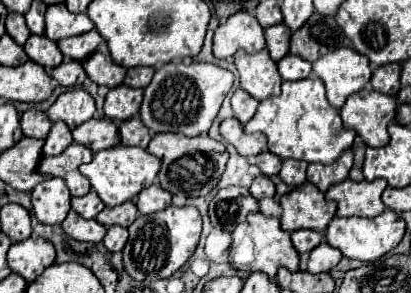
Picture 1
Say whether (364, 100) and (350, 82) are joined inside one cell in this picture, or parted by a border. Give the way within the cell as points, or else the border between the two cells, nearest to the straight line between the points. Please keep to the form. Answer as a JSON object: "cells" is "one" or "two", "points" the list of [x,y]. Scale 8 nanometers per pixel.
{"cells":"two","points":[[339,110],[344,108],[345,101],[347,101],[349,95],[357,94],[357,91],[362,91],[364,90],[364,88],[369,87]]}

